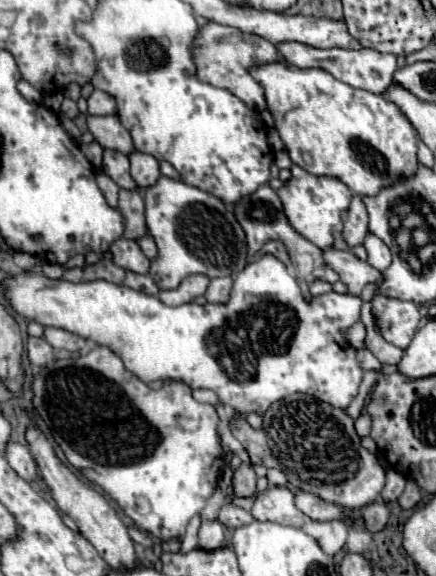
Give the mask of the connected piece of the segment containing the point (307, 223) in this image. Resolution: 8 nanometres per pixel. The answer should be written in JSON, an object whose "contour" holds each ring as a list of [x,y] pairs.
{"contour":[[[292,165],[290,171],[290,181],[278,189],[278,197],[282,199],[288,223],[316,247],[330,249],[334,243],[332,233],[342,229],[342,213],[350,205],[352,191],[336,177],[316,177],[298,165]]]}

